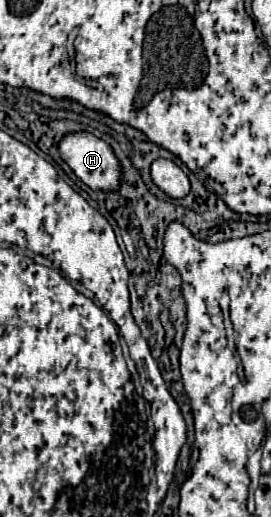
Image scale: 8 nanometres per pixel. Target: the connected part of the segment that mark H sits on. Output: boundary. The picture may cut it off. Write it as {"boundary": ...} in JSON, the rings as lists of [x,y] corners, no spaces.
{"boundary":[[[80,130],[80,132],[68,132],[60,142],[58,142],[58,152],[62,160],[72,168],[72,172],[92,190],[104,190],[104,192],[116,192],[120,188],[122,180],[122,166],[120,160],[116,158],[114,150],[110,148],[108,142],[102,138],[94,136],[92,132]]]}

